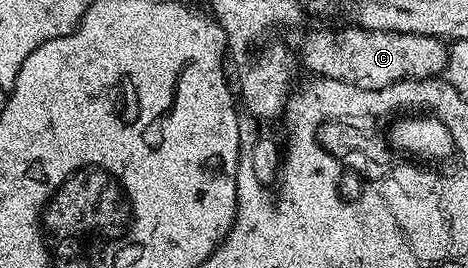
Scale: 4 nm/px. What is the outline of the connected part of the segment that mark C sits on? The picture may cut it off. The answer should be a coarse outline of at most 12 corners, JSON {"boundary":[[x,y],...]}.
{"boundary":[[347,27],[301,38],[313,77],[382,90],[439,77],[433,36]]}

